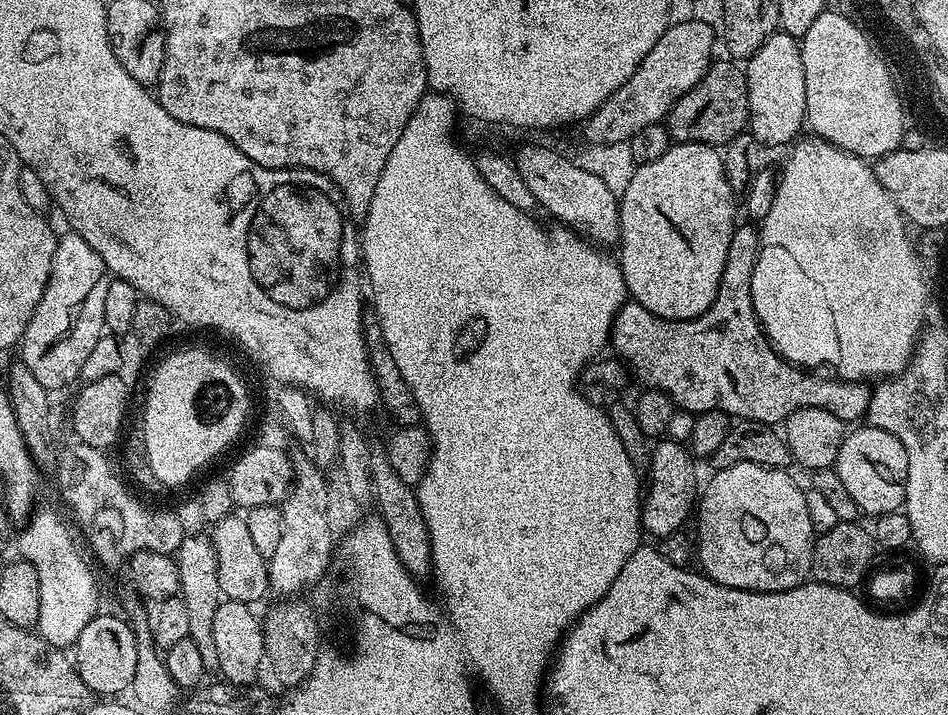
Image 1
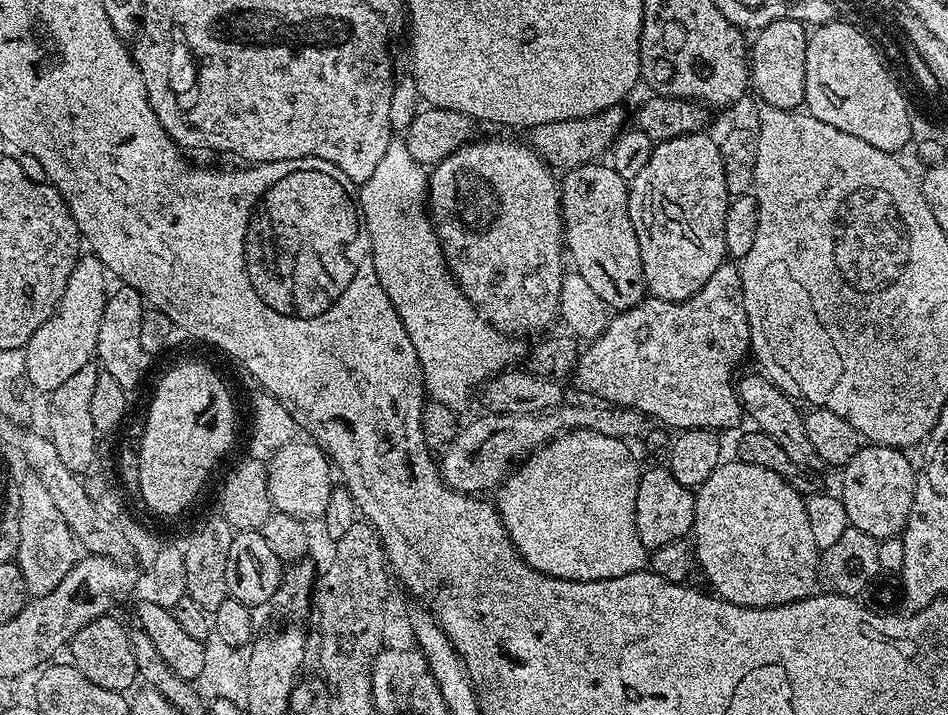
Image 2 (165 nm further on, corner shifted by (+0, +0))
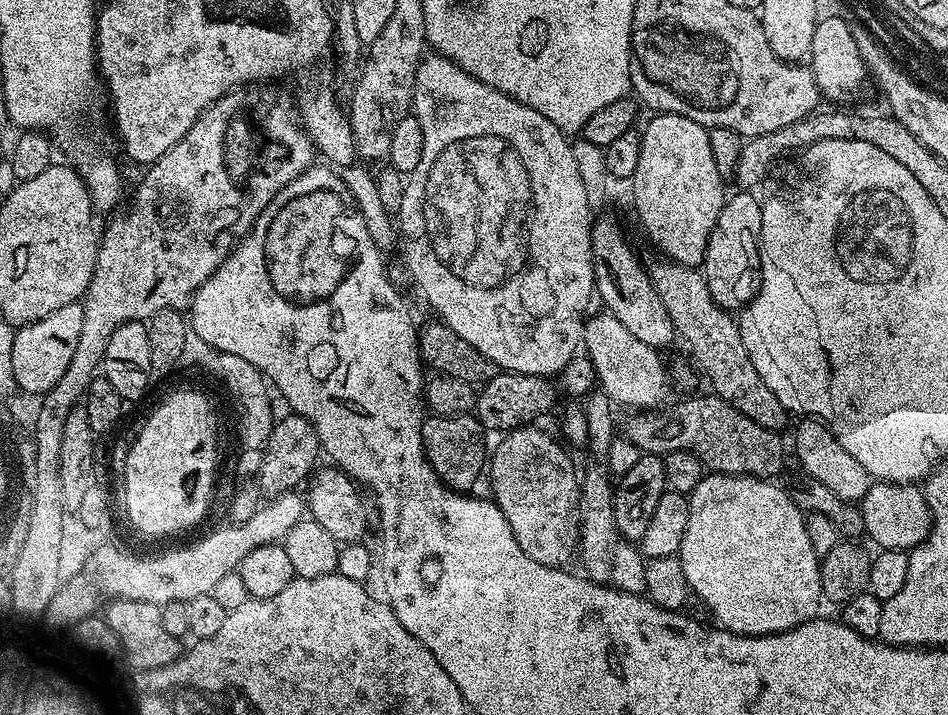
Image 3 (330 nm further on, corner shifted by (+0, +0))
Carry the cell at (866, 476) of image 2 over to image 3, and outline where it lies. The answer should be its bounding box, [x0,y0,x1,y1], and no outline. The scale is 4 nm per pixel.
[858,480,932,552]

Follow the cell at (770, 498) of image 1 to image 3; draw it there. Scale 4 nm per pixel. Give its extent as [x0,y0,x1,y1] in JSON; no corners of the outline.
[678,474,822,636]

